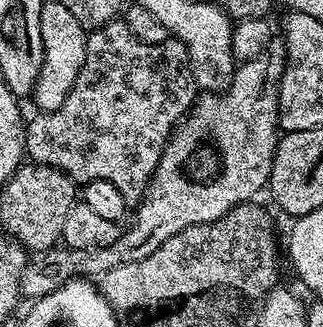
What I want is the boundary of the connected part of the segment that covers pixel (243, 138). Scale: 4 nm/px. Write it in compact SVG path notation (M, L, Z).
M274 38L262 50L262 54L253 60L245 60L232 74L228 87L218 92L201 91L192 101L192 107L183 120L172 129L172 137L168 145L162 150L162 158L148 184L148 191L144 193L141 203L135 205L134 215L131 217L132 225L121 231L120 237L105 248L91 248L90 250L69 250L64 246L57 246L33 255L28 265L22 270L20 295L25 301L35 302L50 294L67 280L76 277L99 278L105 276L114 266L122 266L130 262L142 262L166 238L186 230L190 226L199 224L212 224L222 218L232 208L239 204L249 203L261 191L267 189L272 159L276 153L276 143L280 140L282 129L280 127L280 107L278 94L280 93L280 79L286 66L286 50L283 39Z

